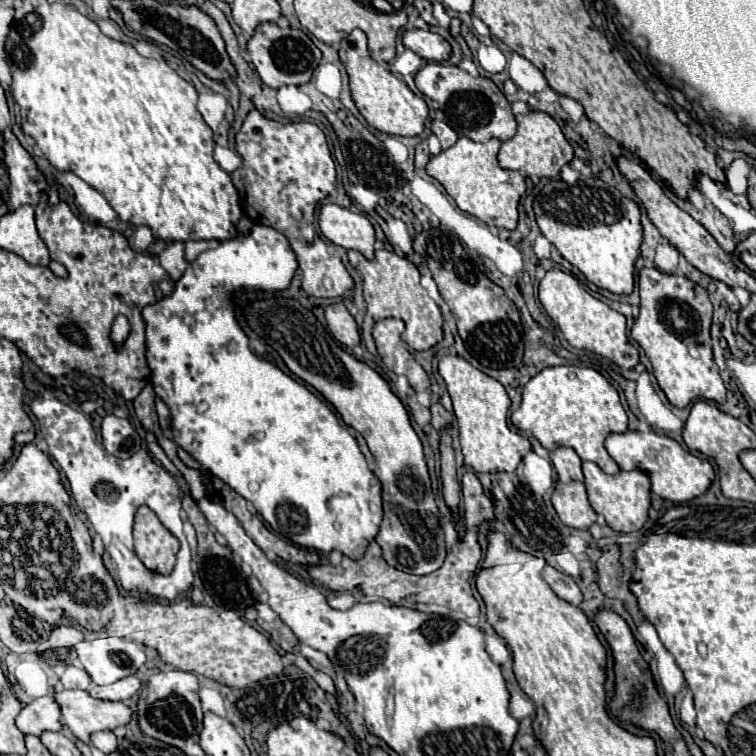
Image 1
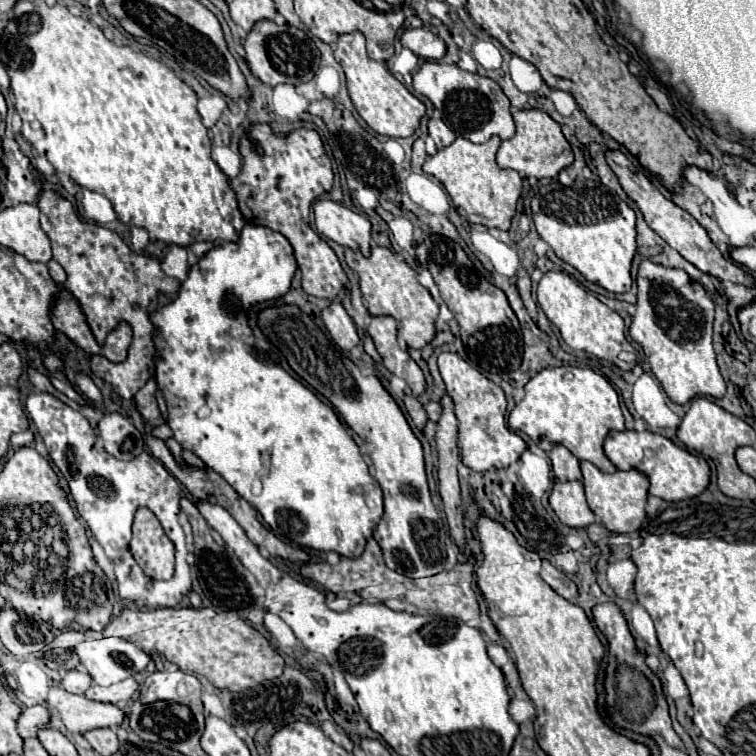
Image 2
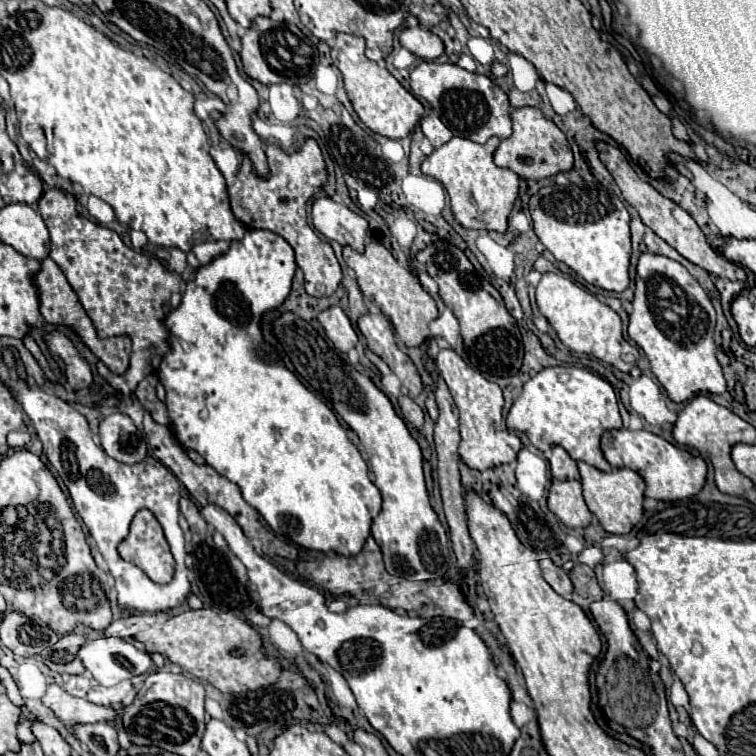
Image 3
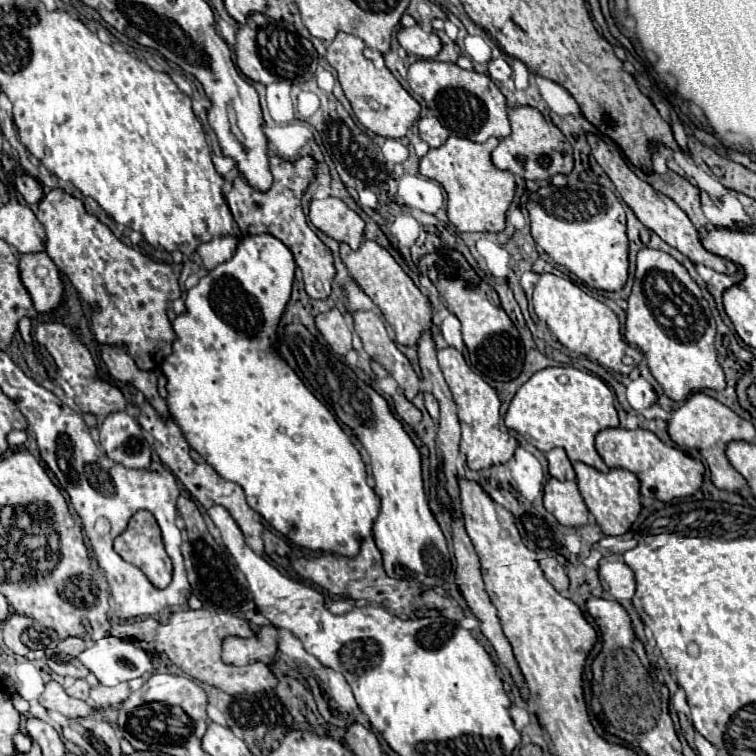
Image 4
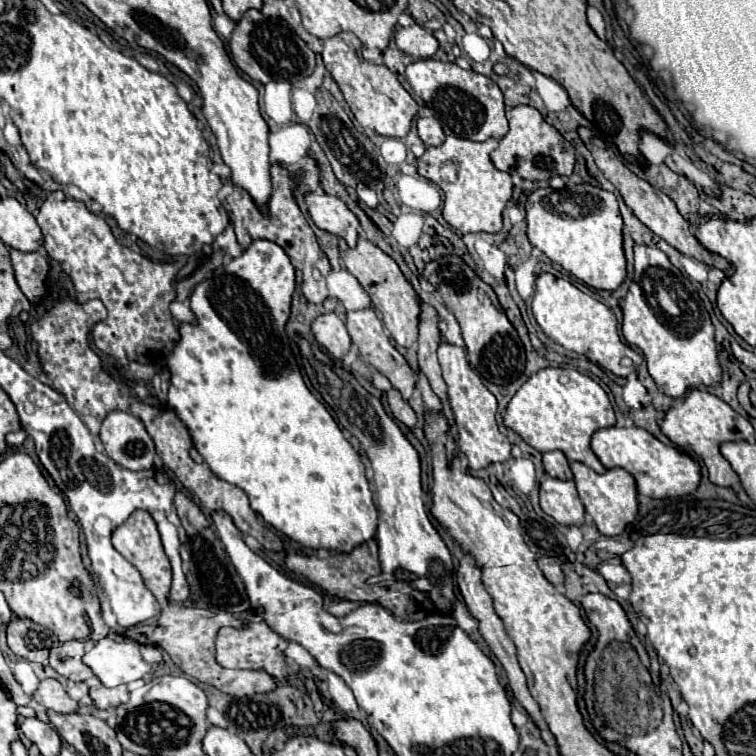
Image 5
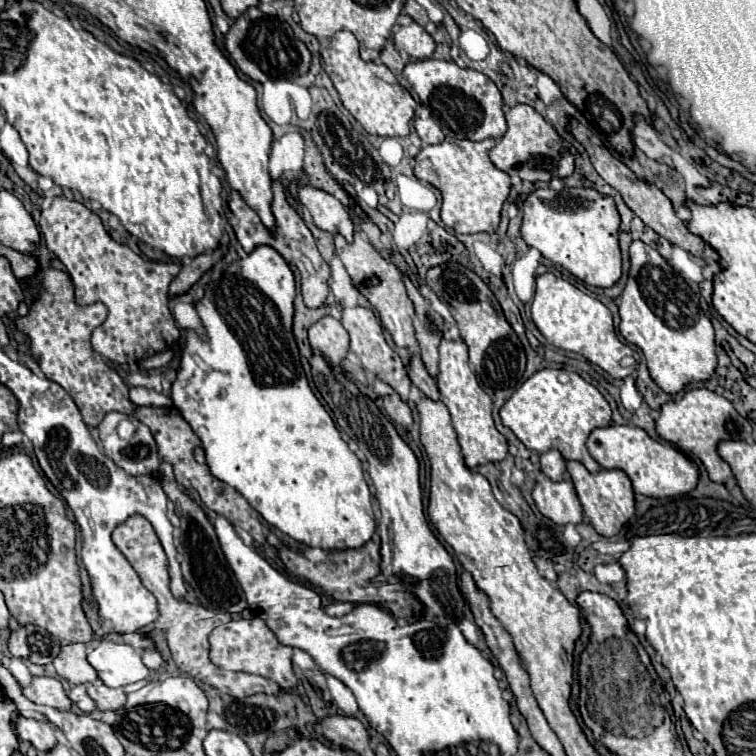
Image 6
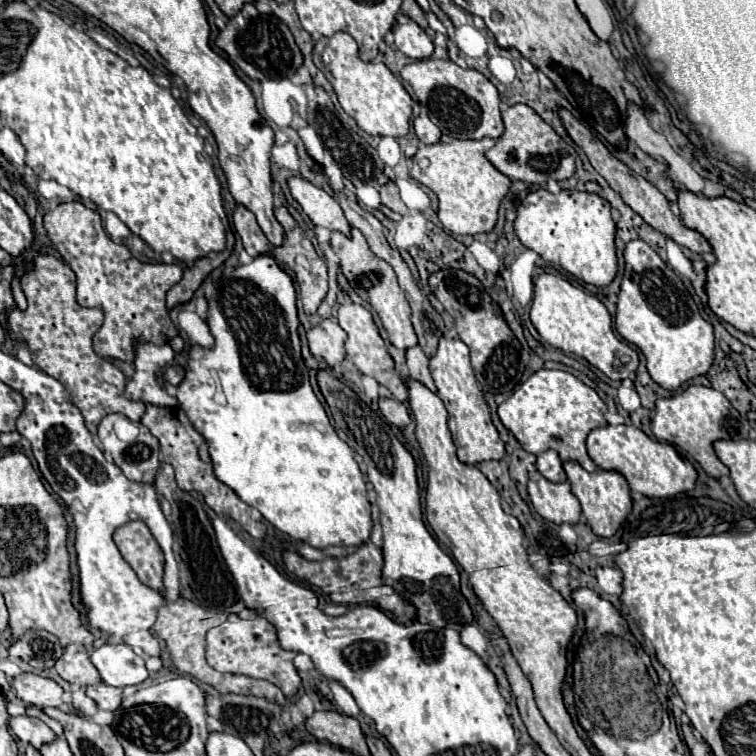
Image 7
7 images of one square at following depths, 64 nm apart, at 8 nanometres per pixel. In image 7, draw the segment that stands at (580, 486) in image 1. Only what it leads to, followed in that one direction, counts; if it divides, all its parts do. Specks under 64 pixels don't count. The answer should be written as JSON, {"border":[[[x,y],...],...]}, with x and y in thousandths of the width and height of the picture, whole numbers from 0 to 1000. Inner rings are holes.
{"border":[[[706,624],[698,635],[698,656],[706,675],[725,690],[762,693],[767,685],[767,664],[754,651],[751,638],[733,640],[714,624]]]}

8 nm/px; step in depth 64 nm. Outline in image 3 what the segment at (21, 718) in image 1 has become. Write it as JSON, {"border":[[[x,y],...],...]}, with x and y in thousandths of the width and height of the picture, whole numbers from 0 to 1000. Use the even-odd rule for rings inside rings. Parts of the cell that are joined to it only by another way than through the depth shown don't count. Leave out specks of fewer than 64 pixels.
{"border":[[[32,952],[32,955],[26,955],[24,958],[24,971],[21,971],[21,976],[26,979],[26,984],[42,984],[45,981],[45,971],[40,968],[40,952]]]}

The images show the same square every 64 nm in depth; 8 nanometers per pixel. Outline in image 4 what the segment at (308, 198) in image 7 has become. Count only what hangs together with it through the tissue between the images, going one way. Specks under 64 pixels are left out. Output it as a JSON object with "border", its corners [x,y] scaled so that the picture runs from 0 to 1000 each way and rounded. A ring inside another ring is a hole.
{"border":[[[413,262],[407,286],[421,304],[447,320],[458,320],[466,331],[471,331],[481,317],[481,291],[450,262]]]}

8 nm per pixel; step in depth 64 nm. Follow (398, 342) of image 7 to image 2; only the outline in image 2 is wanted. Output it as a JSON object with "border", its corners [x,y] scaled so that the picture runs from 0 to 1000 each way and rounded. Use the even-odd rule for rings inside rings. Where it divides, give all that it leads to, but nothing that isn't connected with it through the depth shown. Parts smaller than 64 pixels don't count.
{"border":[[[492,325],[487,341],[474,331],[458,328],[455,344],[474,362],[476,386],[487,402],[487,413],[492,418],[519,418],[526,426],[526,444],[540,455],[540,460],[561,460],[574,447],[579,402],[553,373],[553,362],[537,347],[529,347],[519,331],[503,325]]]}

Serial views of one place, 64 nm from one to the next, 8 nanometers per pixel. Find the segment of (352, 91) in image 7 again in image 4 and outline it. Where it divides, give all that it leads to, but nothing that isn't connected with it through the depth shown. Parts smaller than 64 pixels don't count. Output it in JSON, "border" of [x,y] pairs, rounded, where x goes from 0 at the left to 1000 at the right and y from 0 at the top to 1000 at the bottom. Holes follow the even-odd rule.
{"border":[[[447,42],[444,50],[431,63],[431,79],[444,93],[447,108],[455,119],[455,127],[466,138],[466,146],[479,167],[508,183],[534,183],[545,164],[553,159],[556,138],[532,116],[532,111],[519,101],[513,90],[497,90],[479,71],[481,56],[458,42]]]}

